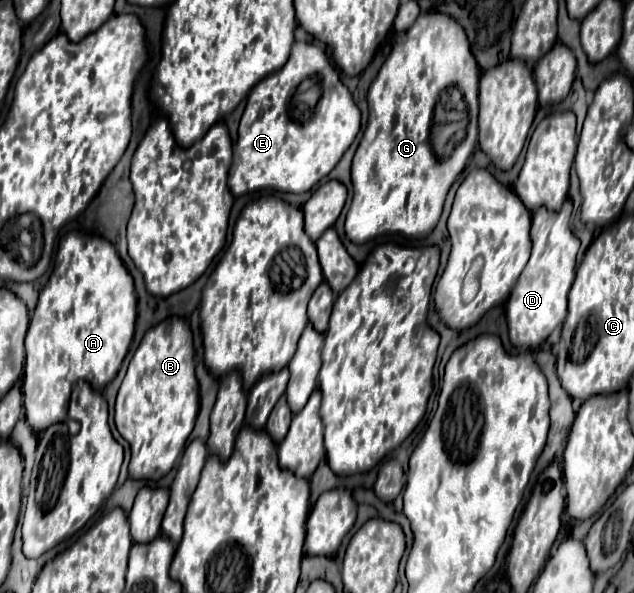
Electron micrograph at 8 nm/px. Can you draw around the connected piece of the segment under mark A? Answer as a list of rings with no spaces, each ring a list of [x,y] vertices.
[[[71,232],[60,239],[58,251],[54,257],[54,269],[40,293],[38,305],[30,319],[28,335],[24,345],[26,358],[22,377],[22,393],[26,421],[32,429],[40,431],[52,423],[66,419],[68,399],[72,385],[78,379],[88,381],[94,389],[106,387],[114,375],[118,373],[122,359],[128,353],[132,335],[134,335],[134,321],[136,321],[136,295],[134,295],[134,281],[126,269],[114,245],[104,237],[82,235]]]

